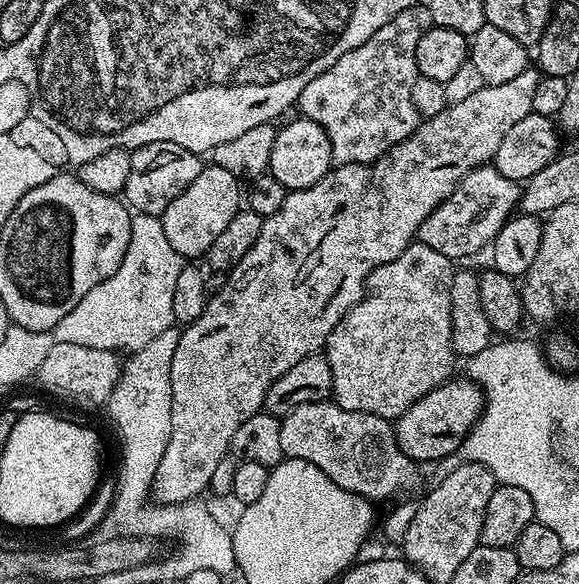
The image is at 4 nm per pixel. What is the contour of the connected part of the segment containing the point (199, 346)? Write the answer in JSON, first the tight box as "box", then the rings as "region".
{"box":[151,68,540,503],"region":[[[528,68],[521,72],[521,76],[516,76],[513,80],[508,80],[506,84],[484,84],[481,92],[473,92],[473,96],[467,97],[460,102],[452,102],[437,116],[423,118],[414,133],[391,149],[388,154],[382,154],[376,162],[370,164],[365,162],[350,162],[344,166],[336,165],[328,174],[321,176],[317,184],[309,188],[293,190],[285,196],[285,204],[273,212],[273,216],[263,219],[261,236],[257,236],[257,244],[245,252],[245,256],[227,274],[227,283],[221,288],[221,292],[208,297],[205,308],[197,320],[182,327],[177,352],[173,352],[173,368],[171,369],[171,435],[169,444],[165,444],[165,456],[161,456],[161,464],[157,464],[155,479],[152,481],[151,493],[156,503],[187,502],[191,499],[198,499],[202,490],[206,491],[211,485],[213,471],[217,469],[217,464],[228,457],[233,432],[249,420],[249,416],[260,413],[263,410],[263,401],[267,395],[267,390],[293,364],[305,360],[305,356],[320,353],[326,347],[327,337],[333,332],[337,323],[342,322],[347,311],[352,310],[363,298],[363,287],[367,284],[367,277],[381,264],[389,264],[389,260],[397,260],[405,252],[405,248],[416,241],[421,224],[429,215],[435,211],[439,205],[447,199],[457,188],[457,184],[469,172],[473,172],[478,166],[486,166],[494,159],[501,140],[513,128],[513,124],[525,120],[525,116],[533,113],[533,88],[537,88],[540,71],[535,68]]]}

